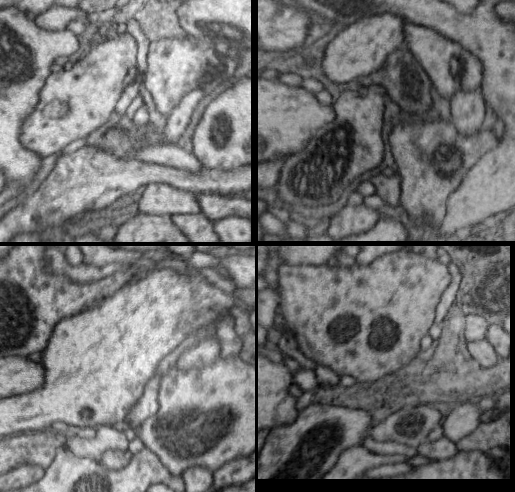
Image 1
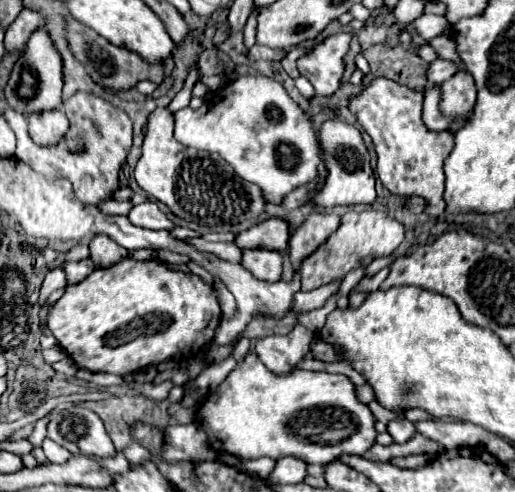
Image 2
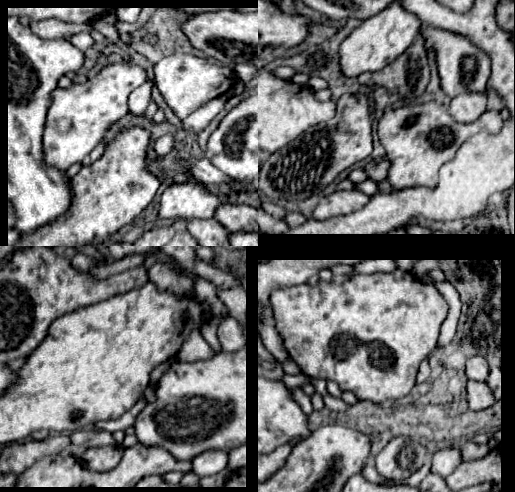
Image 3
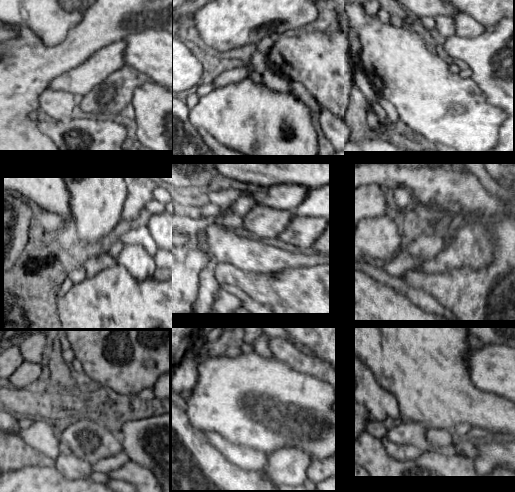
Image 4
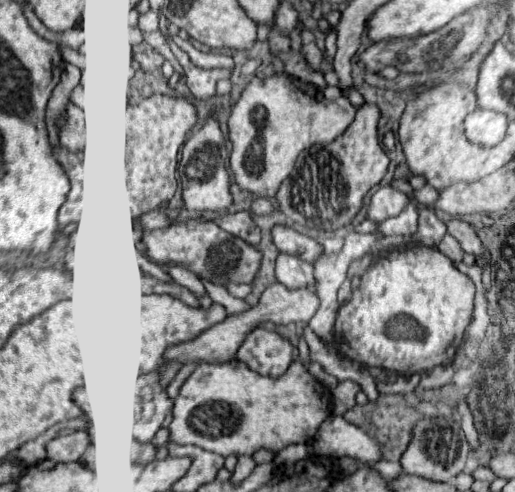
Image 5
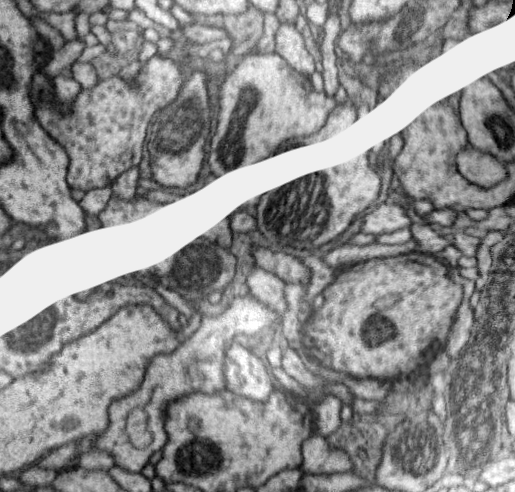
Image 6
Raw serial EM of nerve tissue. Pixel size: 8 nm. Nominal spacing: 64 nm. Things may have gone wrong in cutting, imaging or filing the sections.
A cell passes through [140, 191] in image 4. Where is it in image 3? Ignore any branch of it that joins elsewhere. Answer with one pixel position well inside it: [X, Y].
[378, 172]

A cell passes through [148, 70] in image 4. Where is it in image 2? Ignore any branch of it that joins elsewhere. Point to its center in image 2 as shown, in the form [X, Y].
[118, 16]

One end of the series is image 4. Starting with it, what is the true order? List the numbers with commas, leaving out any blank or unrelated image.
4, 1, 3, 2, 5, 6

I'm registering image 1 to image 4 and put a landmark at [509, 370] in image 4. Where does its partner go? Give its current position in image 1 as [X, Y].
[11, 374]

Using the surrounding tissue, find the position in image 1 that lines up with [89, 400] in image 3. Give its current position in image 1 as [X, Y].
[97, 398]

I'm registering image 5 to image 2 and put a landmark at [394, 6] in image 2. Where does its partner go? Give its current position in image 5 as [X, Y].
[140, 25]

